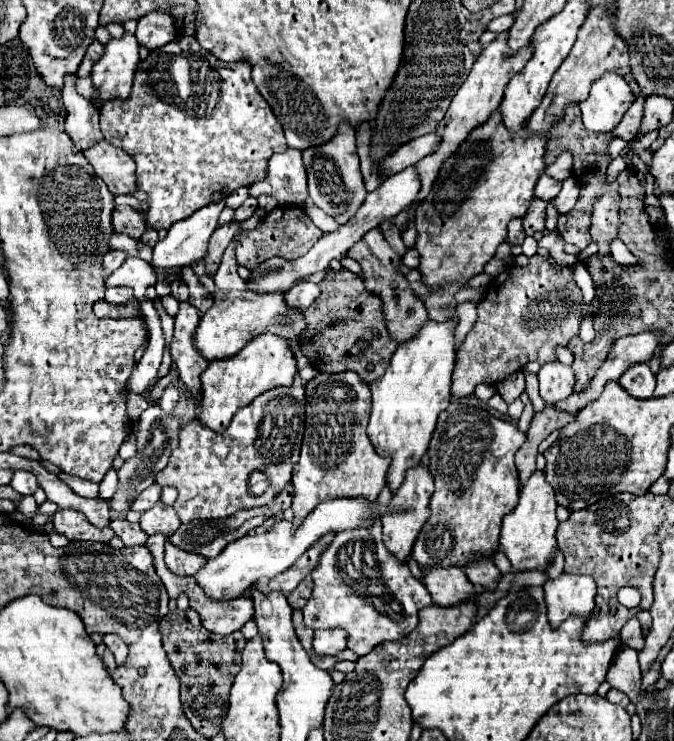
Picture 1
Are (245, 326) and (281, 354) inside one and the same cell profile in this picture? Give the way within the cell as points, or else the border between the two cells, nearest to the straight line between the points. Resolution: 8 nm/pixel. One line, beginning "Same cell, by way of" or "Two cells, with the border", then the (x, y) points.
Two cells, with the border (209, 361), (229, 358), (244, 348), (252, 338), (257, 338), (260, 334), (265, 333), (283, 336), (292, 345)

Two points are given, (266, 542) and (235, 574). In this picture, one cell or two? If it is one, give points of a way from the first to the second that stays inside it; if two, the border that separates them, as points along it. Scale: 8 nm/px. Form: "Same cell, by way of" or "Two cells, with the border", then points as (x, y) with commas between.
Same cell, by way of (253, 557)

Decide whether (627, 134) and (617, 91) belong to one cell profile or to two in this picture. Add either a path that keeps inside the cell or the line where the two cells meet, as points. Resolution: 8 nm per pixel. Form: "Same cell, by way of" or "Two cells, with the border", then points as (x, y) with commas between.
Two cells, with the border (615, 129), (615, 127), (622, 121), (624, 114), (626, 114), (626, 112), (630, 109), (630, 106), (635, 102), (635, 98)

